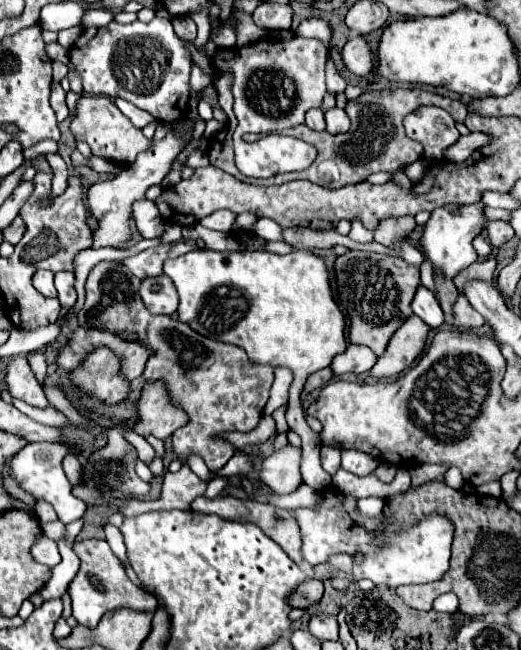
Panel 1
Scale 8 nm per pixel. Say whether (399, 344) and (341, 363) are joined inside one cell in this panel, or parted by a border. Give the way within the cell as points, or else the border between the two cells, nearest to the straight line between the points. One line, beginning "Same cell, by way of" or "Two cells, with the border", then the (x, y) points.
Two cells, with the border (367, 374), (369, 370), (372, 369), (372, 367), (376, 364), (378, 356)

